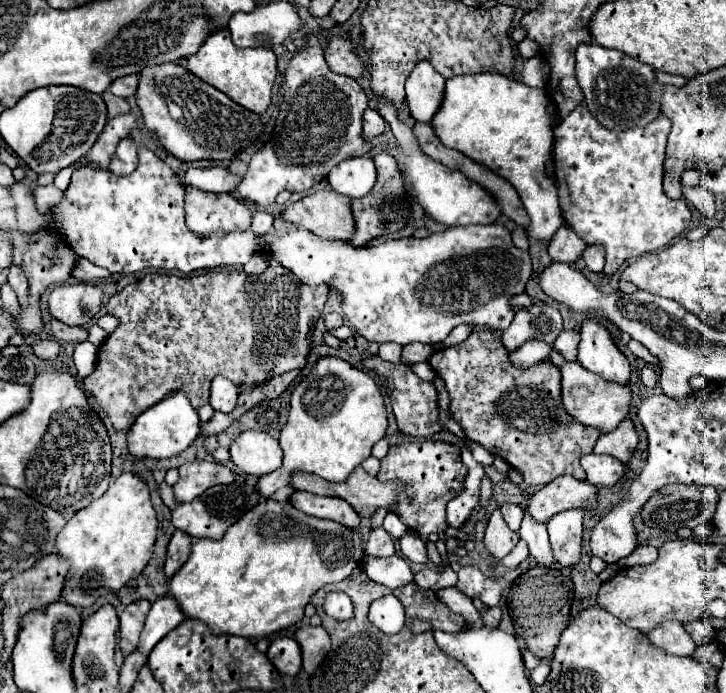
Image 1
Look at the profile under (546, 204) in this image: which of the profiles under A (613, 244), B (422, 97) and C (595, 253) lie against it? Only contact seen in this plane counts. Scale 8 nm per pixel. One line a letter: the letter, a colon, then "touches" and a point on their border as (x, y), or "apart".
A: touches (558, 199)
B: touches (440, 102)
C: apart

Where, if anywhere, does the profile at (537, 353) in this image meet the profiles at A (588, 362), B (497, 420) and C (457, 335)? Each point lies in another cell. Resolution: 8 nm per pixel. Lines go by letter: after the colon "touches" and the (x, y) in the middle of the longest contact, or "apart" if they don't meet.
A: apart
B: touches (523, 368)
C: apart

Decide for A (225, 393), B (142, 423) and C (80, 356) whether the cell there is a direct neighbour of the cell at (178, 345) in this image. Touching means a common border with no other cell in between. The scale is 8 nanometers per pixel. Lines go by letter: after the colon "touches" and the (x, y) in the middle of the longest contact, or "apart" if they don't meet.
A: touches (224, 377)
B: touches (161, 401)
C: touches (94, 364)

